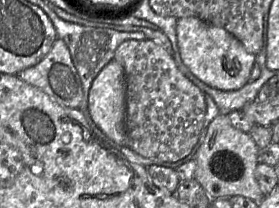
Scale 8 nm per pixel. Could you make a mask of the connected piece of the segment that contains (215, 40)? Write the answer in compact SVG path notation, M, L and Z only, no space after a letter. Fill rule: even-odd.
M184 17L177 21L177 44L183 64L203 83L222 91L238 90L250 82L250 74L256 56L247 52L242 43L226 30L208 24L195 17Z

